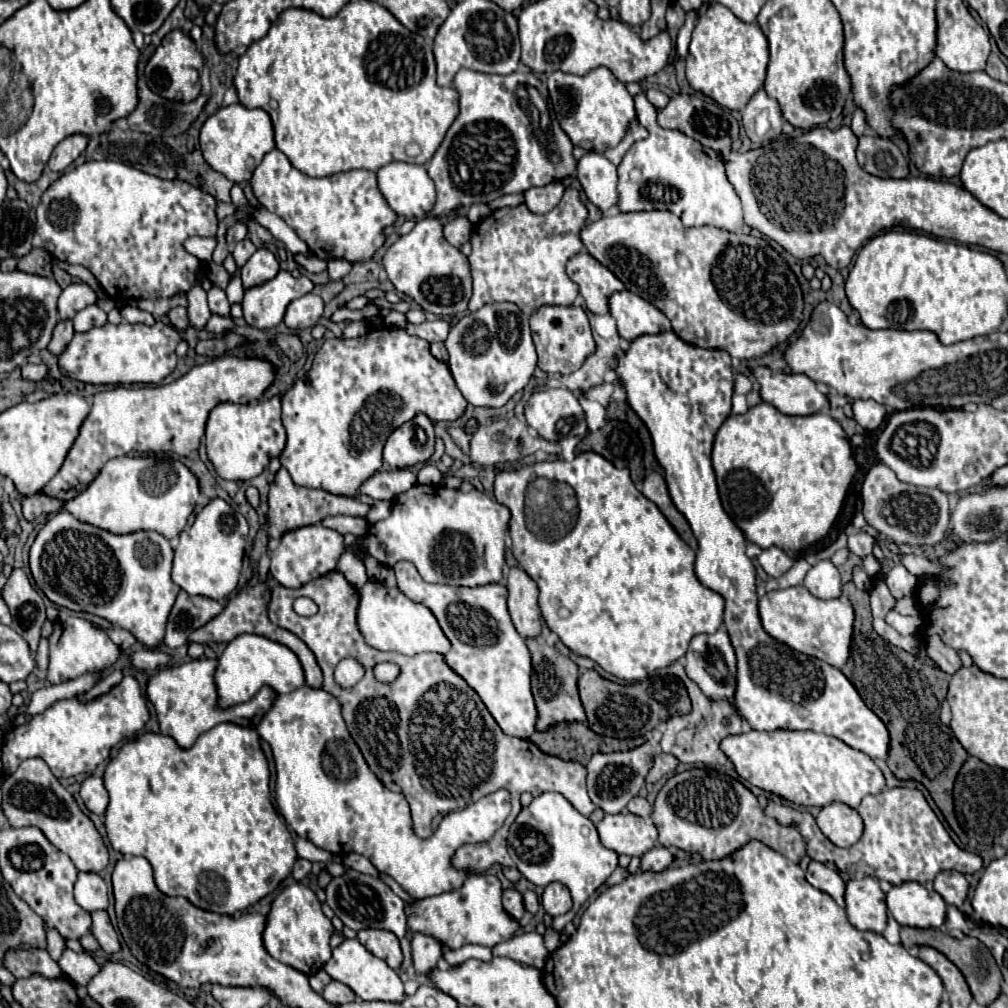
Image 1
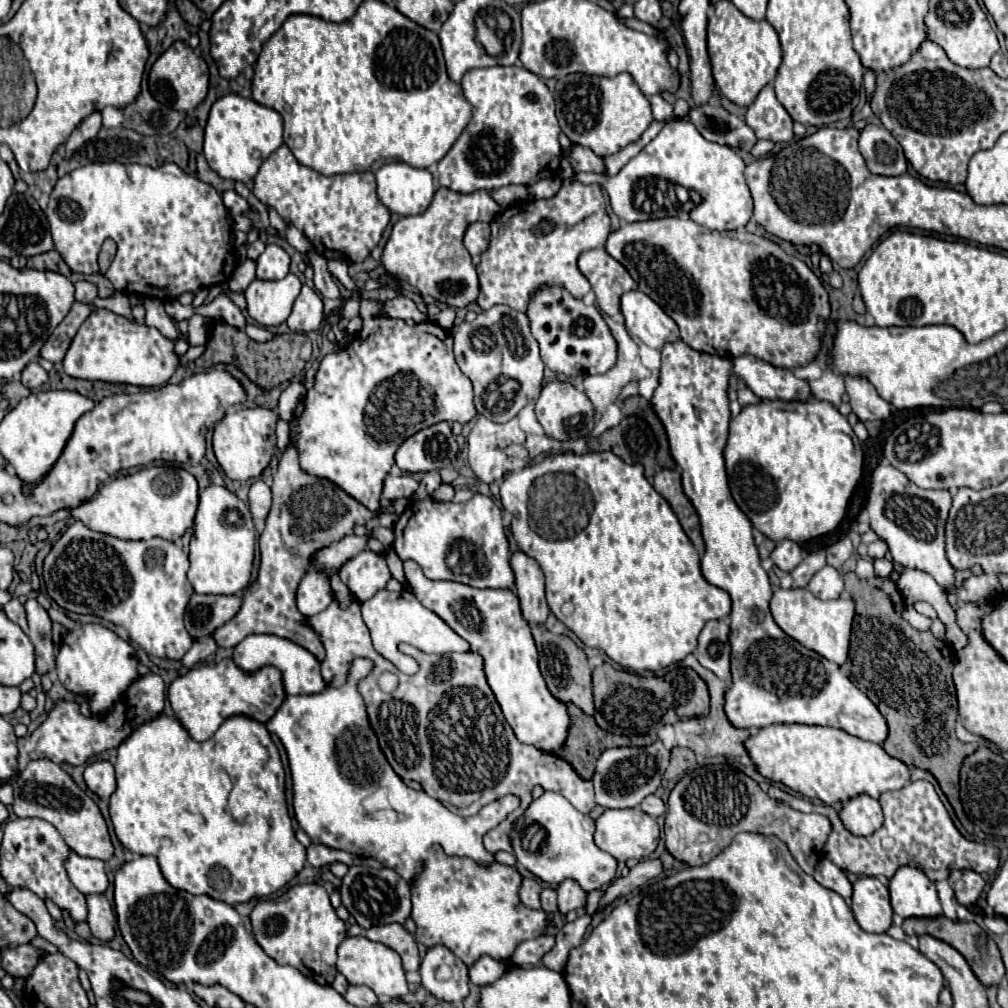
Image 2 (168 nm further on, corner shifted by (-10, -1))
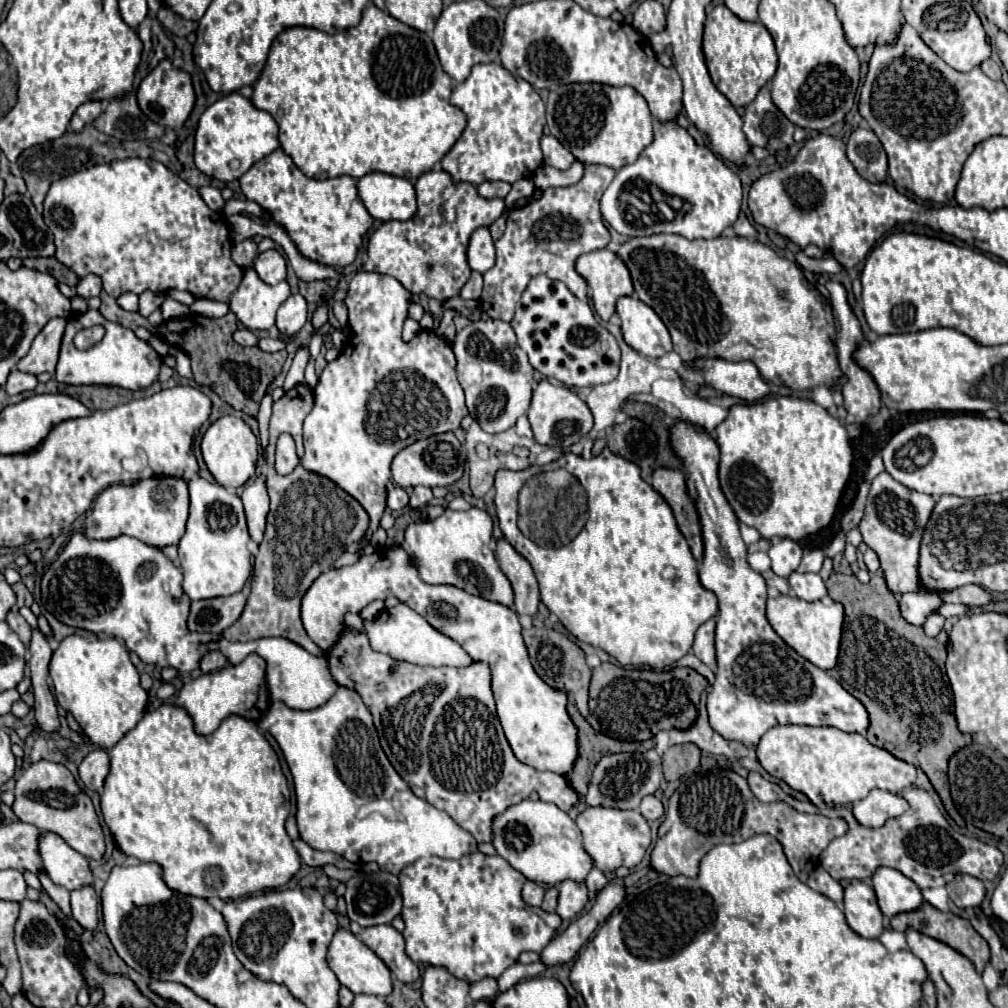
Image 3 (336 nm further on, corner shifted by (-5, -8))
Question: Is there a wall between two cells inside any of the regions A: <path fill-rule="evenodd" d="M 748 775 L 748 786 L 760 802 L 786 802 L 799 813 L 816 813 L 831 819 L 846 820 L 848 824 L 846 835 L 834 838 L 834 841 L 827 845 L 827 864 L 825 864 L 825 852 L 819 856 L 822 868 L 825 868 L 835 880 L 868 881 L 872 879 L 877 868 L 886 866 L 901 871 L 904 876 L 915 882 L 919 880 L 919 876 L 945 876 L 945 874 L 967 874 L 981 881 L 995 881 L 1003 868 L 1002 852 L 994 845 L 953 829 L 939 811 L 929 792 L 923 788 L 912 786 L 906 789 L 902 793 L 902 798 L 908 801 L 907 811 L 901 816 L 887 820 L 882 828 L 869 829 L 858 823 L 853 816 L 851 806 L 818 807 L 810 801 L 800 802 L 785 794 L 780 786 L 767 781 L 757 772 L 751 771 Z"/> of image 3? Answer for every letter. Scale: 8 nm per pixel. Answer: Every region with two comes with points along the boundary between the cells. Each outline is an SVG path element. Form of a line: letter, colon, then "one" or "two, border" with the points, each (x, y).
A: one

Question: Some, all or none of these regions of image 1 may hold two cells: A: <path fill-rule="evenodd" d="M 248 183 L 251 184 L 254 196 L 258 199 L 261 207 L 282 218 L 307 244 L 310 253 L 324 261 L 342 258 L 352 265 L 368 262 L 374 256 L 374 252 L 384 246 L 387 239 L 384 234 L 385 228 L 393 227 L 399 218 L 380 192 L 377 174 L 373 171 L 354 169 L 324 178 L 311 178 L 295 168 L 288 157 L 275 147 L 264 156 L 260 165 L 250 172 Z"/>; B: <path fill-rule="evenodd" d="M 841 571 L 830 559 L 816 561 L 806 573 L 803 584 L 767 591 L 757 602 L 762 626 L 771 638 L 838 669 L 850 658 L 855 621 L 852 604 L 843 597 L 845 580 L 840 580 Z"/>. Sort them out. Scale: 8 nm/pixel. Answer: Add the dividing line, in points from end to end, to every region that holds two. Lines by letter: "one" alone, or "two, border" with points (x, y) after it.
A: one
B: two, border (802, 585), (822, 599), (843, 597)

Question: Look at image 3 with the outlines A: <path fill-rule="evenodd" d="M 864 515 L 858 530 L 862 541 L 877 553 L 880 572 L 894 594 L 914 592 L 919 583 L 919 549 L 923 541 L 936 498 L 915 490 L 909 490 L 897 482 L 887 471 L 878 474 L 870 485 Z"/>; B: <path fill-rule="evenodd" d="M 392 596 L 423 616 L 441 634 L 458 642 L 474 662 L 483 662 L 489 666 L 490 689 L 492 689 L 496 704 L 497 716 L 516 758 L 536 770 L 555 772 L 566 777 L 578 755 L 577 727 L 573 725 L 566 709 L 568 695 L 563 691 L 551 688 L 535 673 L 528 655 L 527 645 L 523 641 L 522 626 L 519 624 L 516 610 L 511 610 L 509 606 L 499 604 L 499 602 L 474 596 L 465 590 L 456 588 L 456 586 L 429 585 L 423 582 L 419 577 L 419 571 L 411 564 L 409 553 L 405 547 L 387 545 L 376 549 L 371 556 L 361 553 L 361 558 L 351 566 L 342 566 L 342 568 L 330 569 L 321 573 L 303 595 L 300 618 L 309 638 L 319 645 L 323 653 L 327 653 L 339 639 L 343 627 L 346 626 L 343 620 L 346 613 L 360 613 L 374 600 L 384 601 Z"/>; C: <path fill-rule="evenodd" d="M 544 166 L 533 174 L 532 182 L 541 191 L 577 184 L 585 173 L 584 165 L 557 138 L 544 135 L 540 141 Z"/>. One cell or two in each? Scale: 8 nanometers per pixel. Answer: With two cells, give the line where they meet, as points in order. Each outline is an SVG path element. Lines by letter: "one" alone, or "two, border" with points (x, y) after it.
A: one
B: one
C: two, border (575, 160), (566, 169), (544, 165)

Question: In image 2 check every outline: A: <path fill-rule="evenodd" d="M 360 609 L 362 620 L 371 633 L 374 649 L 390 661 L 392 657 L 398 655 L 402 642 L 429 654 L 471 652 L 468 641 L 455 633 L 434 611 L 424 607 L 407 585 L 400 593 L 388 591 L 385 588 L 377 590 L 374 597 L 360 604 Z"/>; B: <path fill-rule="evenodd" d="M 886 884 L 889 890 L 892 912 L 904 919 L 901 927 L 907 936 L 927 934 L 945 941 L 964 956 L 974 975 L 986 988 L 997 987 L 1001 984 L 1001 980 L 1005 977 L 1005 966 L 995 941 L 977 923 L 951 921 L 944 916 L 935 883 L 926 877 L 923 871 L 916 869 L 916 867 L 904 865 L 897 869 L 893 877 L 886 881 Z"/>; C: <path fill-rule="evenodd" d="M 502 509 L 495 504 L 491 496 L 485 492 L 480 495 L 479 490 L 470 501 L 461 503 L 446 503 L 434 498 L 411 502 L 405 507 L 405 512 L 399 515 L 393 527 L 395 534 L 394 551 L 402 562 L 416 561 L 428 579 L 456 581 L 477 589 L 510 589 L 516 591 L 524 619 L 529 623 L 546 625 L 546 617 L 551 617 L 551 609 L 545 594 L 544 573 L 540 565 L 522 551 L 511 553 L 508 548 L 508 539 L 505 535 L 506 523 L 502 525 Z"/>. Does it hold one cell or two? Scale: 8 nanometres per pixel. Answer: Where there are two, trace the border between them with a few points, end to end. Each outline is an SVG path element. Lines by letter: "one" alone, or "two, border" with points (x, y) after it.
A: one
B: two, border (941, 914), (936, 916), (910, 916), (904, 919)
C: two, border (511, 553), (509, 565), (514, 576), (515, 590)

